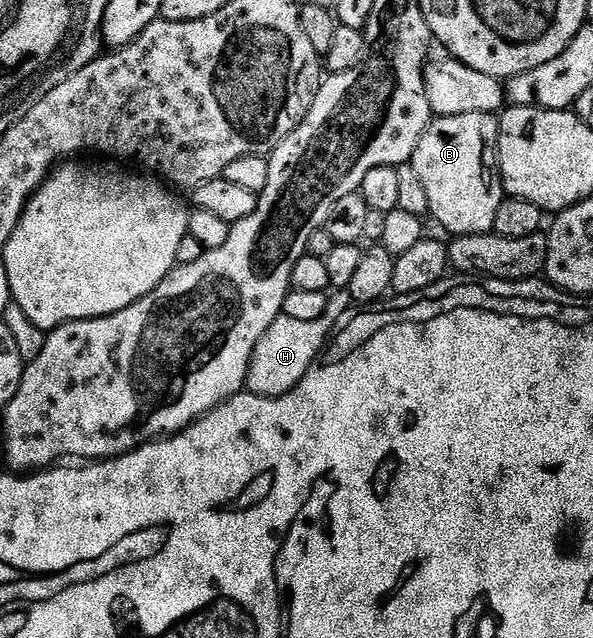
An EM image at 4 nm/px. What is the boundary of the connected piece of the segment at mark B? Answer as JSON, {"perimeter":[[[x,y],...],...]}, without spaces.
{"perimeter":[[[460,113],[435,118],[414,150],[412,160],[417,175],[428,193],[430,215],[451,236],[489,235],[494,230],[496,209],[504,198],[498,170],[498,119],[491,113]]]}

